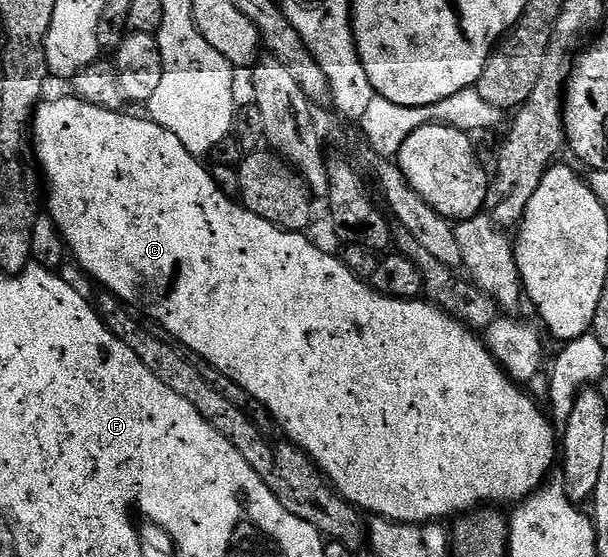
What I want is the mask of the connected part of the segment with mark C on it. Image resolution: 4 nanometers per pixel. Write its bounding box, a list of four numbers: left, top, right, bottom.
[31,95,559,525]

